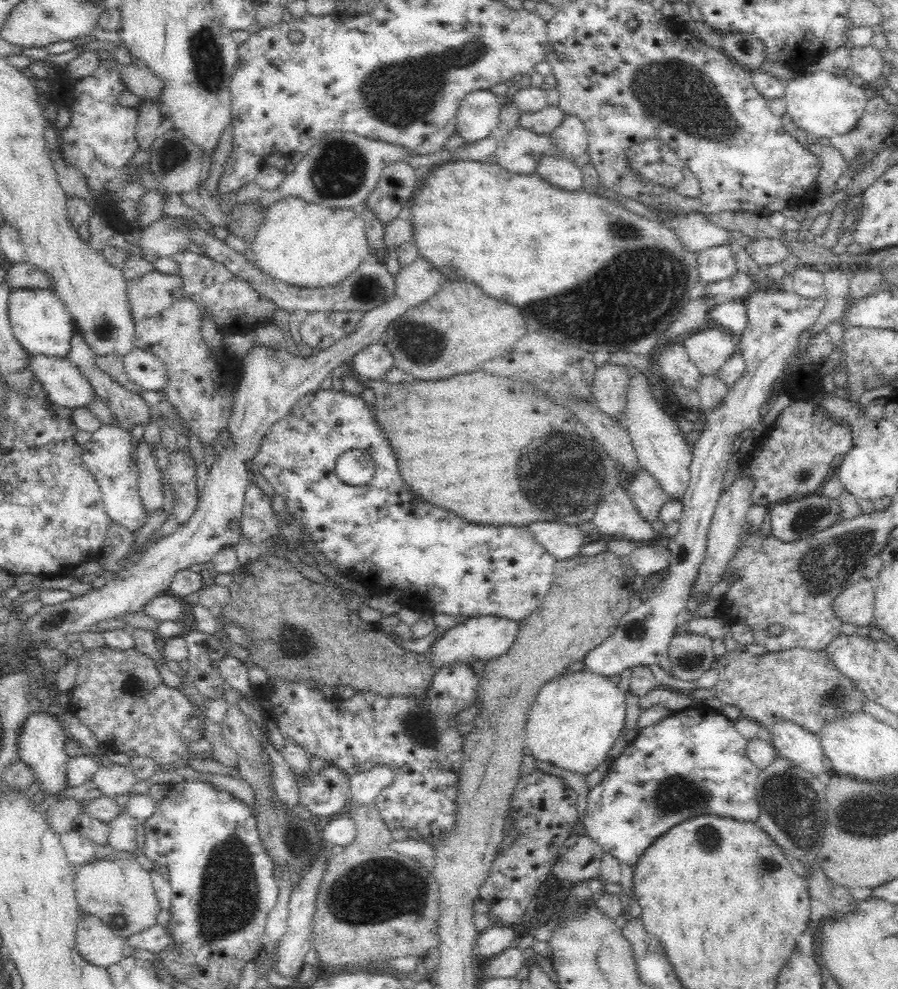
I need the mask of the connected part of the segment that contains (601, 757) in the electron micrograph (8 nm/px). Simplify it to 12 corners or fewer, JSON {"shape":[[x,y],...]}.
{"shape":[[604,675],[546,682],[525,746],[583,774],[625,726],[627,696]]}

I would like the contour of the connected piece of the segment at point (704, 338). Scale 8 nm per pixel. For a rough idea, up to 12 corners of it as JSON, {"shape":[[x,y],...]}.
{"shape":[[713,325],[682,344],[704,376],[738,350],[737,338]]}

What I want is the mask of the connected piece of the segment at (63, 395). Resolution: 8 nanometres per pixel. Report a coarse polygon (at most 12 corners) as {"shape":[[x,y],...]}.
{"shape":[[30,355],[27,367],[53,404],[98,397],[67,356]]}

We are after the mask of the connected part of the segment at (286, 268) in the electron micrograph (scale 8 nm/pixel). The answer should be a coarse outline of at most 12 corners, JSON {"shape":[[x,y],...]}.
{"shape":[[298,196],[263,213],[267,275],[334,286],[370,257],[357,212]]}

